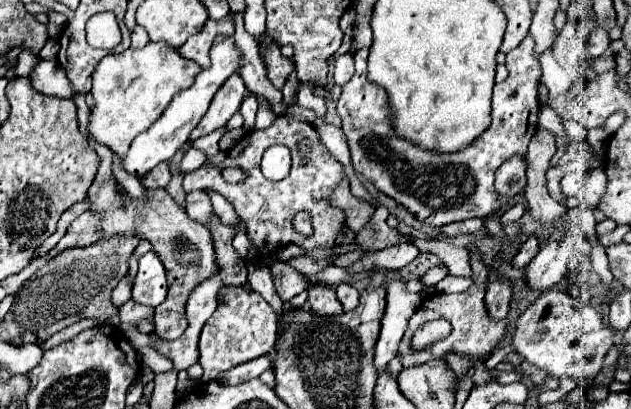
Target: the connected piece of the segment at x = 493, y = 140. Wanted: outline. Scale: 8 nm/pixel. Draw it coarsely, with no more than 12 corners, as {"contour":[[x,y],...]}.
{"contour":[[533,37],[453,155],[395,133],[369,49],[337,101],[353,169],[427,225],[505,211],[493,173],[539,115]]}

